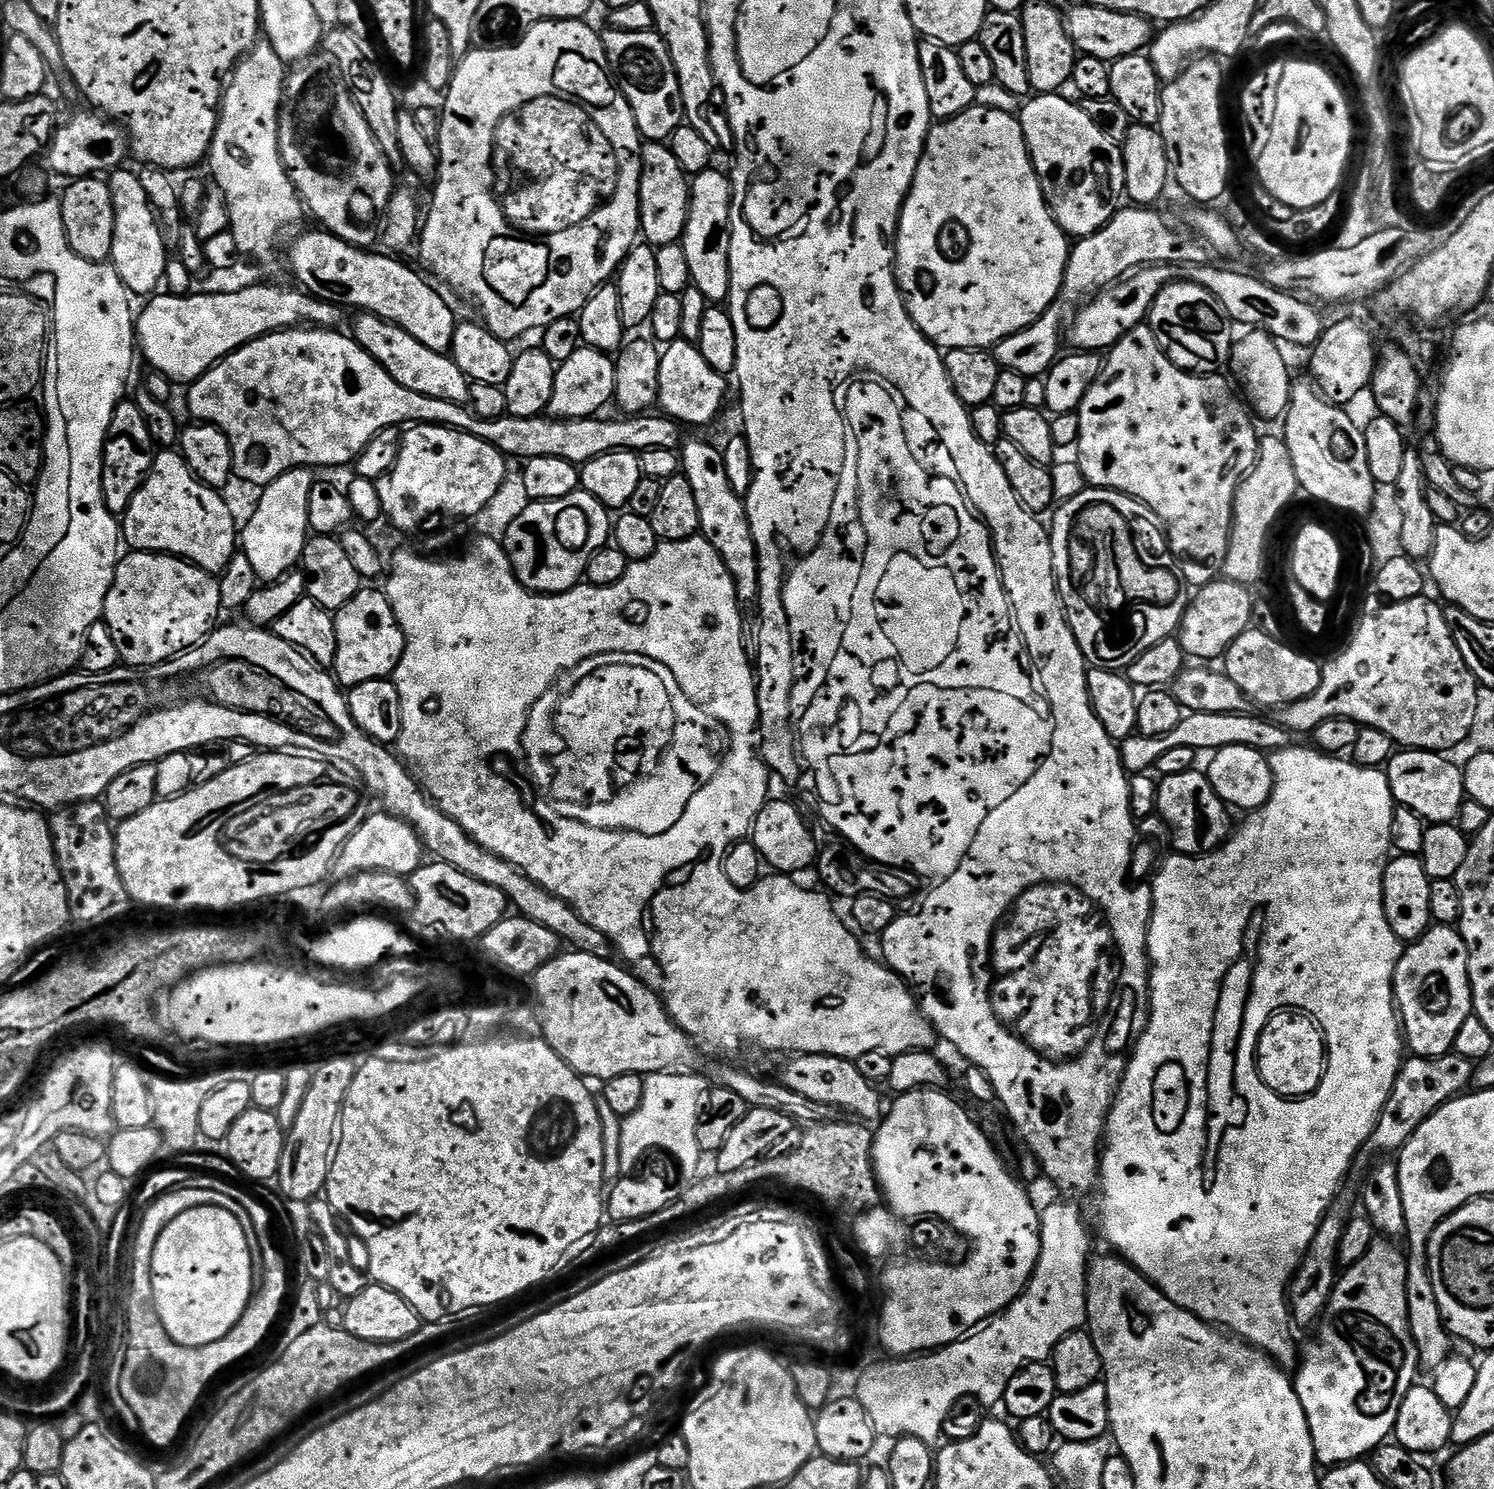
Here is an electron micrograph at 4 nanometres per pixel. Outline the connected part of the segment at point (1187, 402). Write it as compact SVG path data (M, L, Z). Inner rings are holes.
M1143 323L1125 334L1107 353L1104 368L1098 374L1094 386L1090 386L1090 390L1086 390L1078 409L1080 413L1080 438L1078 441L1080 456L1078 455L1078 463L1085 481L1093 488L1113 488L1115 492L1133 496L1135 500L1140 500L1148 509L1155 512L1166 529L1168 547L1172 549L1173 556L1183 562L1184 579L1189 585L1211 584L1223 569L1224 559L1230 546L1236 492L1240 489L1241 480L1255 466L1256 455L1260 449L1260 436L1258 431L1256 432L1255 426L1252 425L1252 420L1254 421L1253 413L1250 411L1249 405L1242 399L1241 393L1234 387L1233 381L1229 380L1224 377L1224 374L1201 374L1184 371L1160 349L1156 335L1153 334L1147 323Z

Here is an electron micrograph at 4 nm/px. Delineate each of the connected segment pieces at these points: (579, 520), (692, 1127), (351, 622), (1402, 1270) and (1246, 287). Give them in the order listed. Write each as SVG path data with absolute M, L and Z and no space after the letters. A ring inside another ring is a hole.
M581 490L566 494L566 498L532 502L511 523L502 543L518 582L531 592L553 596L570 591L585 579L590 558L609 543L613 532L614 520L609 509Z
M657 1070L645 1079L642 1106L634 1110L634 1114L623 1117L622 1120L622 1162L621 1173L633 1171L636 1159L651 1148L661 1148L669 1152L680 1163L680 1168L686 1175L695 1177L696 1156L701 1155L696 1131L702 1119L702 1105L706 1100L707 1084L696 1074L677 1074L672 1070Z
M368 586L361 587L358 594L354 594L354 598L350 598L350 602L346 602L346 606L342 606L334 614L334 619L336 621L336 637L338 638L338 654L336 655L336 662L334 665L334 675L341 688L347 690L353 688L354 686L362 686L362 682L374 682L375 680L387 680L393 675L398 666L398 662L402 658L404 653L404 631L402 626L398 622L398 618L394 614L394 610L390 606L387 595L383 591L380 592L376 588L368 588Z
M1378 1238L1366 1250L1361 1260L1351 1265L1348 1272L1336 1281L1336 1289L1332 1291L1332 1297L1328 1299L1328 1307L1319 1321L1320 1344L1303 1345L1302 1355L1298 1360L1298 1367L1294 1372L1296 1393L1302 1402L1302 1410L1306 1410L1306 1422L1310 1426L1310 1434L1316 1451L1316 1462L1320 1466L1335 1466L1337 1464L1349 1464L1351 1460L1364 1460L1369 1454L1376 1451L1381 1444L1385 1443L1395 1433L1398 1410L1402 1406L1402 1398L1406 1398L1408 1391L1417 1383L1416 1368L1420 1364L1420 1355L1416 1349L1416 1339L1412 1336L1412 1327L1408 1317L1408 1257L1403 1251L1395 1248L1393 1241L1388 1238Z
M1186 264L1183 265L1182 272L1190 283L1210 290L1210 294L1222 302L1226 314L1233 322L1237 325L1245 324L1243 327L1248 330L1267 332L1277 342L1285 340L1286 343L1297 344L1305 350L1318 343L1326 327L1326 320L1320 317L1315 303L1291 292L1274 290L1274 286L1267 284L1259 275L1247 276L1232 268L1215 268L1214 264Z

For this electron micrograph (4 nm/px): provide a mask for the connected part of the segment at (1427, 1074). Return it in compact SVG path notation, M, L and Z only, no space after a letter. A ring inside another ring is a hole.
M1455 1054L1446 1056L1412 1056L1400 1066L1400 1073L1392 1083L1392 1093L1374 1126L1366 1145L1367 1151L1399 1153L1404 1143L1443 1104L1456 1099L1472 1084L1473 1061Z

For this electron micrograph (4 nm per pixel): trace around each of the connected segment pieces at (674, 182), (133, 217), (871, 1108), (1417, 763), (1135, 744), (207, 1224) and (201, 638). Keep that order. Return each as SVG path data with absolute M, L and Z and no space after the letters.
M648 142L641 147L642 178L640 179L640 231L647 243L661 248L667 244L679 244L684 239L690 198L690 177L678 166L678 158L674 158L672 149L664 142Z
M126 169L115 170L108 180L115 208L114 243L109 259L131 295L150 296L161 287L165 279L165 268L170 254L163 242L159 217L150 204L138 174Z
M796 1054L778 1076L781 1084L790 1090L802 1094L802 1098L810 1098L813 1102L822 1102L826 1106L834 1106L841 1113L853 1112L853 1117L864 1122L876 1122L881 1119L880 1092L860 1073L860 1064L844 1060L840 1056L823 1056L818 1054Z
M1417 748L1400 750L1386 765L1392 796L1397 805L1417 812L1420 819L1433 824L1451 824L1459 817L1466 799L1464 794L1464 770L1448 762L1439 752L1423 752Z
M1188 712L1174 730L1165 736L1130 737L1119 745L1120 757L1124 760L1124 768L1130 773L1147 773L1155 769L1158 758L1166 754L1166 750L1174 750L1174 746L1190 746L1197 754L1212 754L1217 749L1228 746L1248 746L1257 748L1265 754L1271 754L1280 748L1289 747L1293 743L1293 733L1277 724L1275 719L1263 720L1260 716L1252 716L1248 712L1227 712L1226 714L1210 714L1209 712Z
M198 1206L194 1210L186 1210L186 1214L178 1214L178 1218L174 1218L174 1222L170 1222L166 1230L162 1230L158 1246L154 1246L154 1298L150 1304L152 1308L156 1307L154 1316L173 1342L181 1344L182 1347L210 1346L210 1342L218 1342L218 1338L226 1338L226 1334L234 1330L254 1295L254 1248L252 1256L251 1247L253 1248L253 1245L250 1243L249 1233L238 1222L238 1218L234 1218L230 1210L222 1210L218 1206Z
M132 550L121 559L120 565L116 567L114 582L104 599L104 615L102 620L103 623L108 625L110 634L114 638L115 644L118 645L118 654L120 655L121 661L130 668L152 670L155 669L157 664L162 664L164 661L173 659L179 656L180 653L186 652L198 644L203 644L217 627L218 621L216 619L220 615L222 615L220 606L220 581L213 573L202 570L197 564L192 564L188 560L181 560L179 556L165 556L163 552L137 552Z

